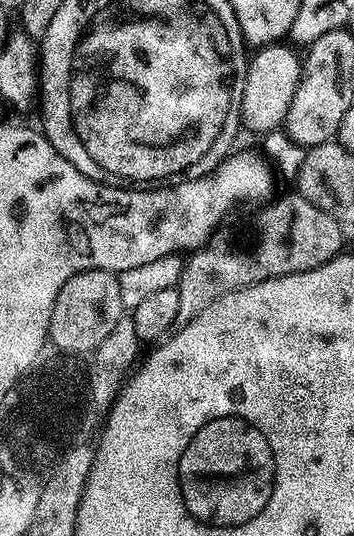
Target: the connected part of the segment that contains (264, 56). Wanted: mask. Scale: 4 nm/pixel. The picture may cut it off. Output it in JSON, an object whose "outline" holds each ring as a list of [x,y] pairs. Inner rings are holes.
{"outline":[[[275,43],[261,48],[255,52],[258,53],[255,57],[249,58],[236,109],[242,112],[243,123],[254,133],[265,135],[283,128],[292,95],[296,95],[296,87],[302,77],[302,61],[293,51],[295,52],[289,44]]]}

